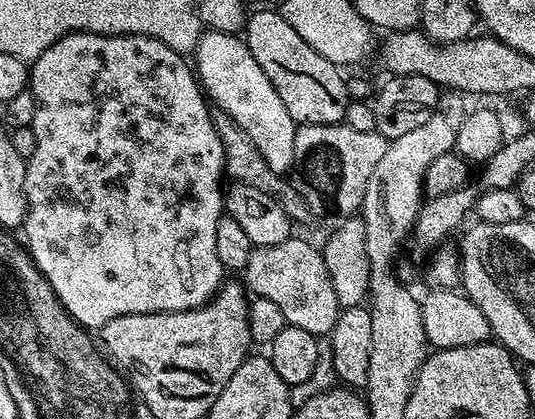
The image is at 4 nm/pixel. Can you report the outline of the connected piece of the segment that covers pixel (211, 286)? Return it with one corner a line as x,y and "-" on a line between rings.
74,30
72,34
65,34
51,48
47,48
31,64
29,71
29,89
35,96
35,120
33,121
33,131
35,132
35,152
31,152
25,164
25,200
26,212
23,223
25,230
24,245
27,247
33,262
41,270
41,274
51,284
53,291
59,296
59,300
67,308
67,312
77,322
86,328
100,328
112,320
124,314
166,314
167,312
183,312
184,310
194,310
205,305
218,290
221,289
227,278
225,265
219,260
219,252
215,252
215,228
219,228
219,220
223,217
223,185
221,178
226,177
225,173
225,153
221,137
217,131
217,124
214,115
209,115
210,105
203,95
201,83
197,81
194,67
187,63
186,55
175,52
163,44
163,40
155,40
151,36
139,36
138,34
92,34
82,30

